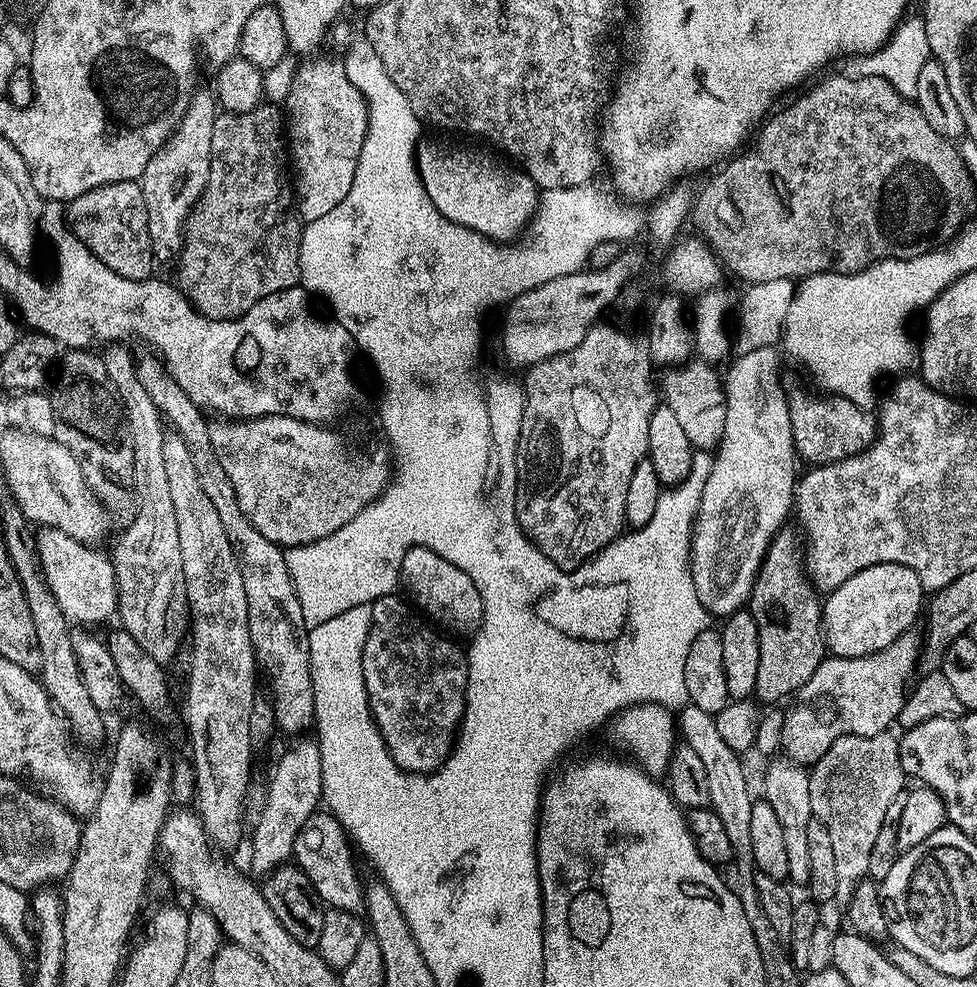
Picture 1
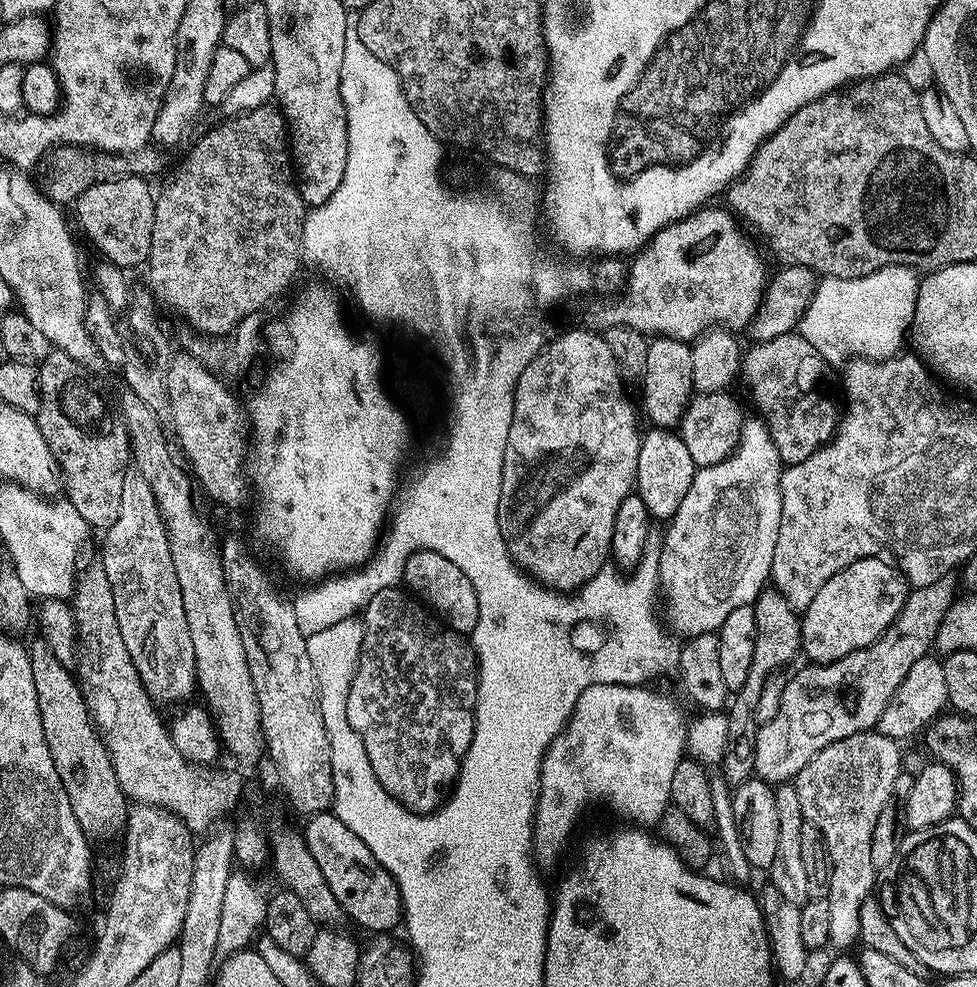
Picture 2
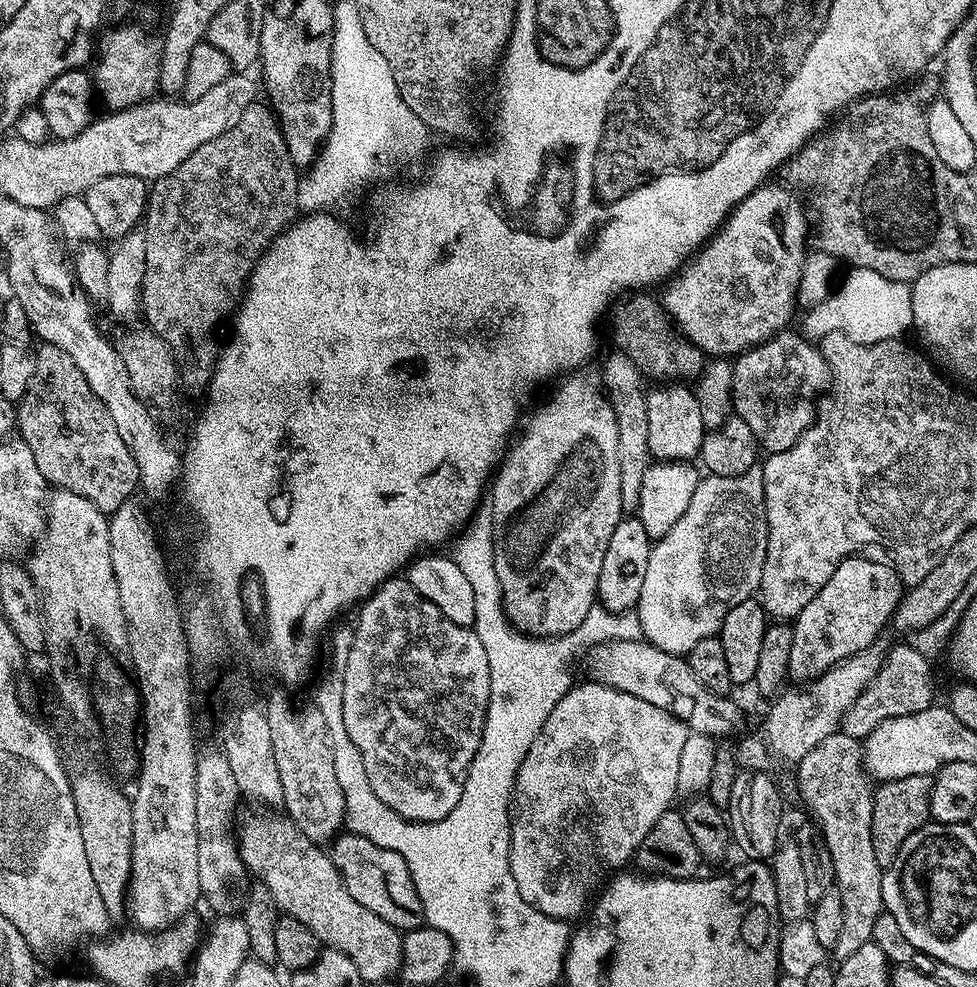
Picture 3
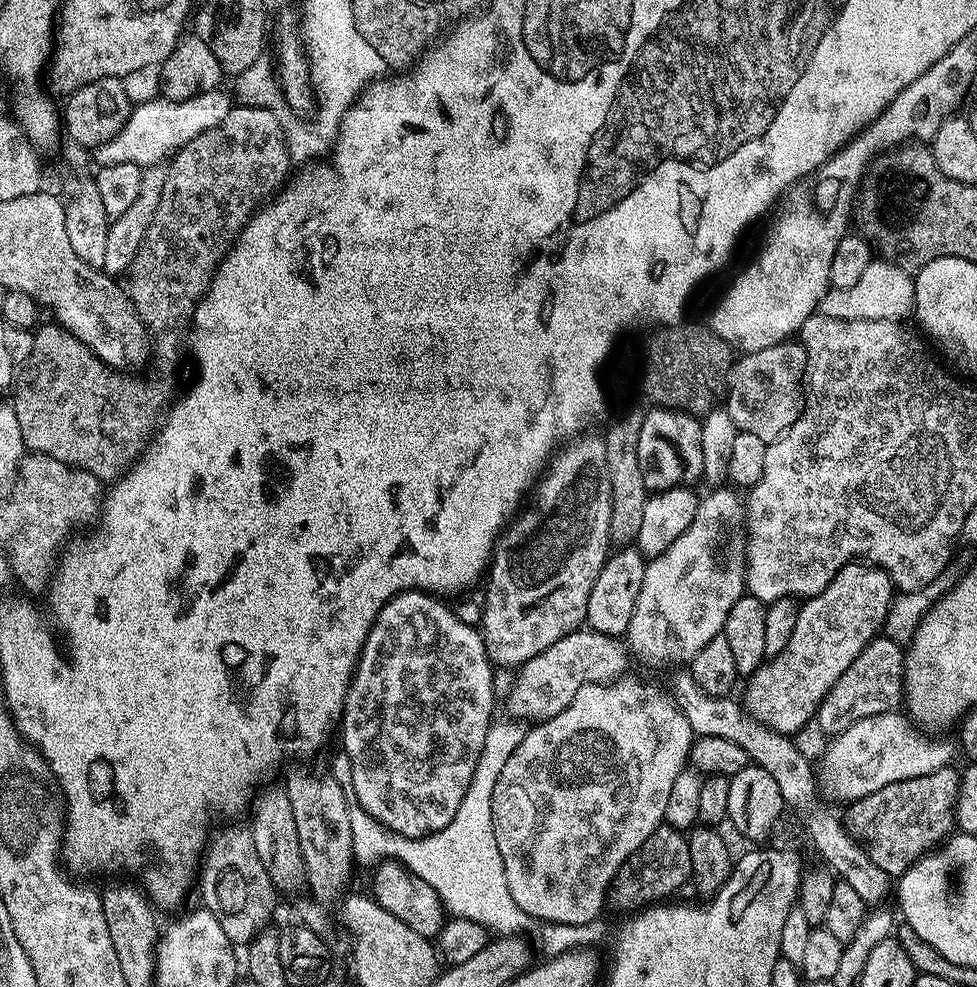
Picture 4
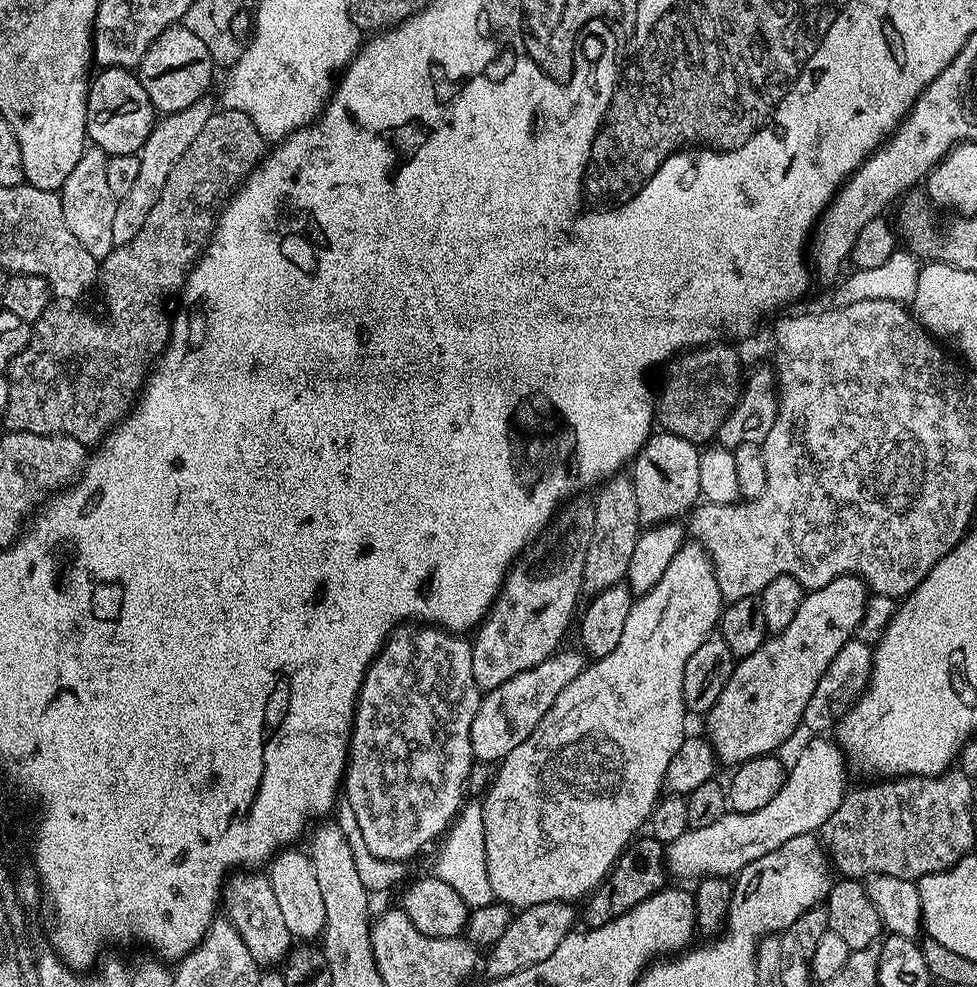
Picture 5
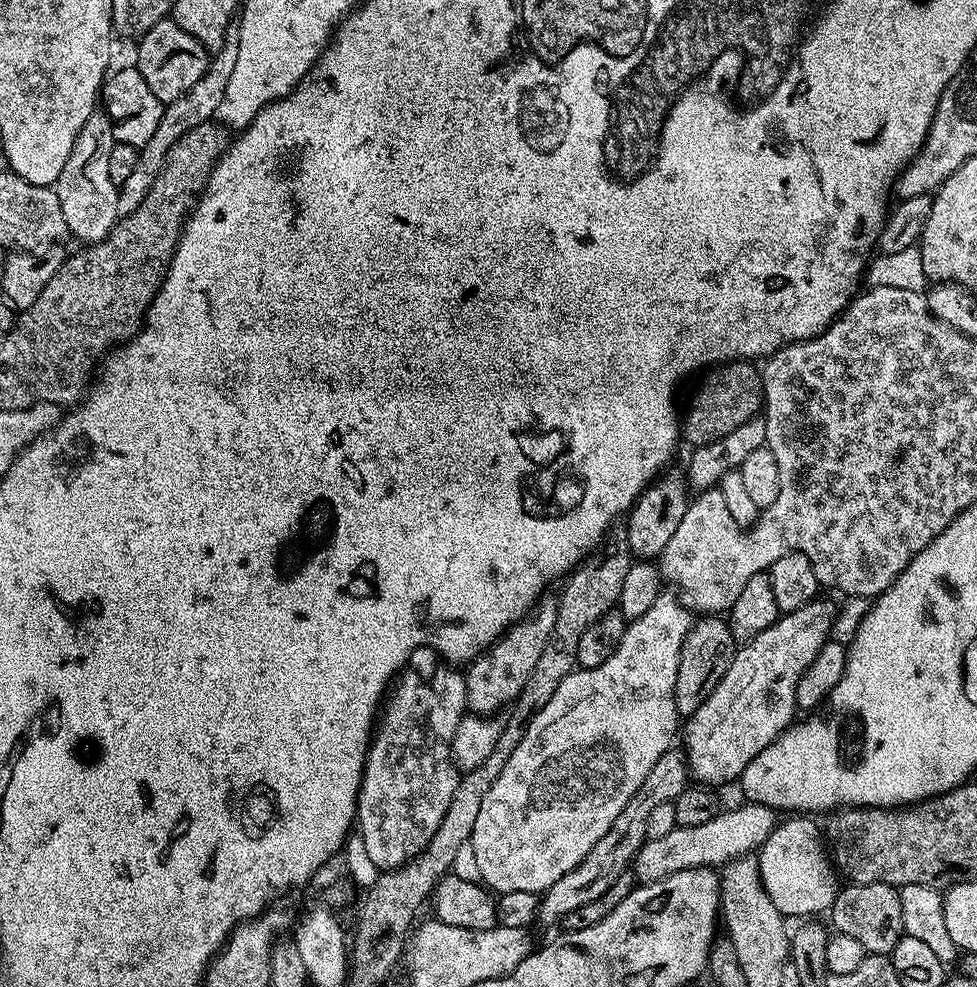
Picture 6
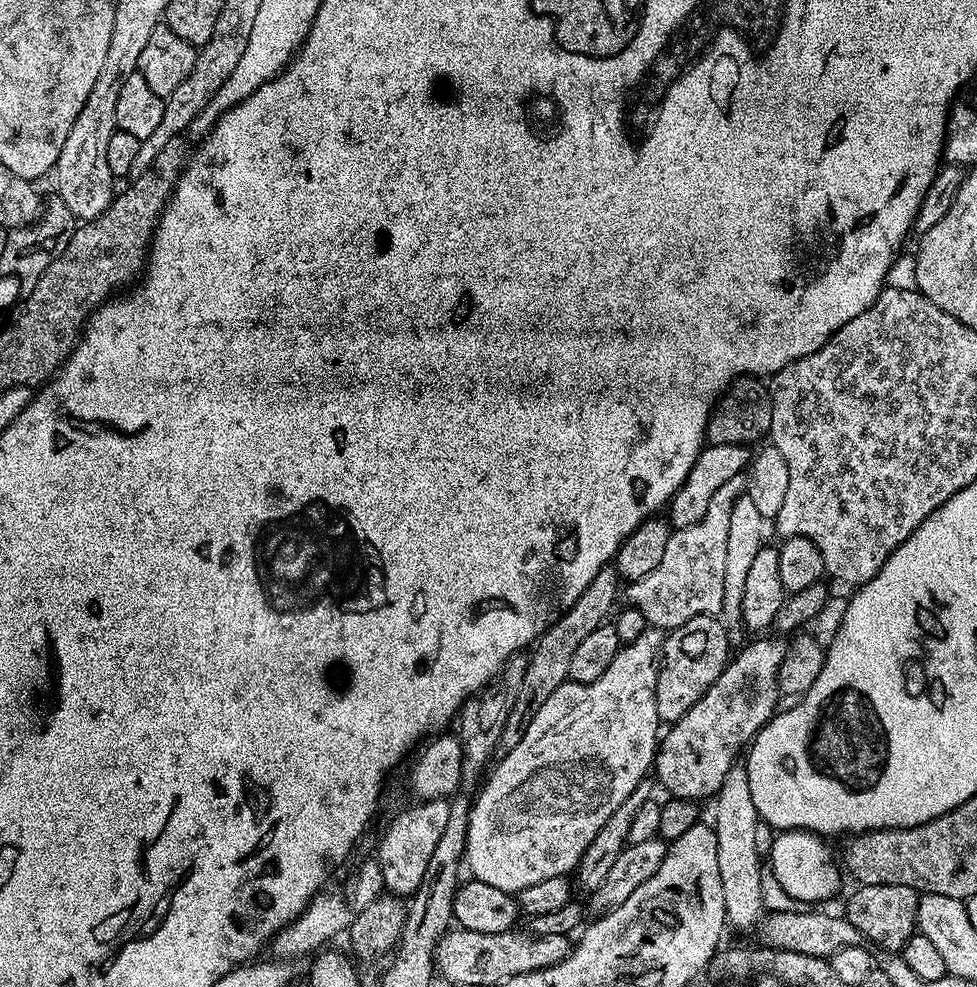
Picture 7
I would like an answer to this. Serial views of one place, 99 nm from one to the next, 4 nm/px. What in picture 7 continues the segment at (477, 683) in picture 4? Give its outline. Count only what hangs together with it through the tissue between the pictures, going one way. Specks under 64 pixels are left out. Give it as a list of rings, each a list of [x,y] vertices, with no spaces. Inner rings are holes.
[[[426,800],[413,803],[413,808],[400,812],[388,824],[384,837],[374,852],[379,860],[384,879],[384,887],[393,896],[411,898],[422,882],[422,874],[426,874],[426,866],[434,854],[434,846],[438,846],[438,838],[442,838],[442,830],[446,830],[449,801]]]

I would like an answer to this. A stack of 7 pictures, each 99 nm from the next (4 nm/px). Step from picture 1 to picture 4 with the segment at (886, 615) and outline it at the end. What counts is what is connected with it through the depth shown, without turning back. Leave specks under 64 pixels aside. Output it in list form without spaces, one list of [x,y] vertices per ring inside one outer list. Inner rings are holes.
[[[867,562],[845,564],[841,572],[817,596],[809,596],[799,605],[794,632],[786,648],[776,656],[765,659],[760,668],[747,677],[748,685],[742,695],[745,710],[770,730],[780,732],[783,736],[795,737],[796,732],[813,723],[830,686],[834,686],[834,682],[846,674],[846,666],[850,666],[850,662],[862,654],[864,647],[876,639],[893,599],[892,580],[881,568]]]

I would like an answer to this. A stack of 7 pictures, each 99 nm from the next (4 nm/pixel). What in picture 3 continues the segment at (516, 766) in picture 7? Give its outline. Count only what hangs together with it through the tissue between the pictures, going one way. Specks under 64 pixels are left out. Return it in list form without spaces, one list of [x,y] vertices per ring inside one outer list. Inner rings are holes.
[[[755,467],[746,470],[746,474],[737,476],[705,475],[700,481],[698,490],[694,490],[694,498],[690,498],[690,506],[686,506],[686,514],[682,514],[682,518],[678,518],[678,522],[674,522],[674,530],[670,530],[670,534],[666,534],[653,543],[650,562],[646,562],[646,578],[642,581],[642,594],[638,598],[634,611],[640,617],[640,631],[643,639],[653,644],[658,650],[676,656],[684,656],[690,650],[694,650],[694,646],[698,646],[698,642],[702,642],[707,636],[719,633],[723,619],[726,618],[726,614],[730,613],[732,607],[749,599],[759,589],[768,545],[768,518],[764,510],[764,487],[760,471],[759,467]],[[577,683],[571,687],[568,693],[554,706],[550,716],[546,718],[545,724],[534,738],[534,746],[530,746],[526,758],[520,764],[516,775],[514,795],[510,801],[510,874],[514,874],[514,882],[518,885],[518,894],[522,894],[522,898],[530,906],[542,910],[542,914],[555,920],[569,922],[575,921],[575,916],[580,911],[583,913],[589,907],[594,893],[605,883],[609,874],[623,869],[625,867],[623,864],[627,860],[629,863],[635,857],[636,848],[650,834],[650,830],[658,822],[658,818],[662,817],[664,811],[673,807],[672,800],[677,799],[678,761],[682,755],[682,745],[685,744],[689,734],[685,724],[678,717],[671,716],[666,710],[658,710],[658,706],[650,706],[650,702],[642,702],[642,698],[634,698],[634,694],[607,688],[604,684],[587,683]]]

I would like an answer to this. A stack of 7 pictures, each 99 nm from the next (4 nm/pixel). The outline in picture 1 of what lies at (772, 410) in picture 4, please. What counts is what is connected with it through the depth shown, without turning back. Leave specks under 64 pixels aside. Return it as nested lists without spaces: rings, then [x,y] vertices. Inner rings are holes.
[[[791,387],[786,395],[792,423],[792,447],[801,461],[809,460],[809,465],[832,464],[846,456],[855,456],[876,439],[877,417],[846,398],[831,394],[807,396],[802,389]]]

